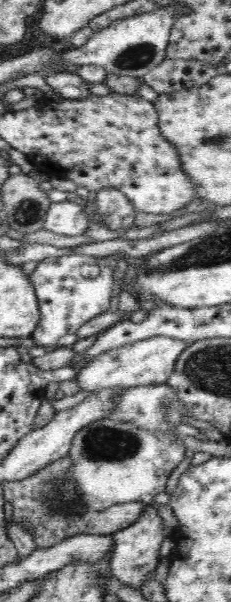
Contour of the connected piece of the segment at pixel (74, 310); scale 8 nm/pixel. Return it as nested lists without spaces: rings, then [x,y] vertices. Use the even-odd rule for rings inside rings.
[[[80,253],[46,258],[38,262],[38,266],[30,275],[30,282],[36,290],[40,304],[39,310],[41,311],[41,318],[30,337],[36,346],[42,345],[42,347],[50,350],[56,347],[60,337],[64,337],[68,333],[77,333],[81,325],[108,311],[114,285],[113,277],[119,270],[114,271],[105,259],[100,261],[97,256]],[[86,264],[98,264],[100,274],[92,279],[84,278],[81,267]]]

